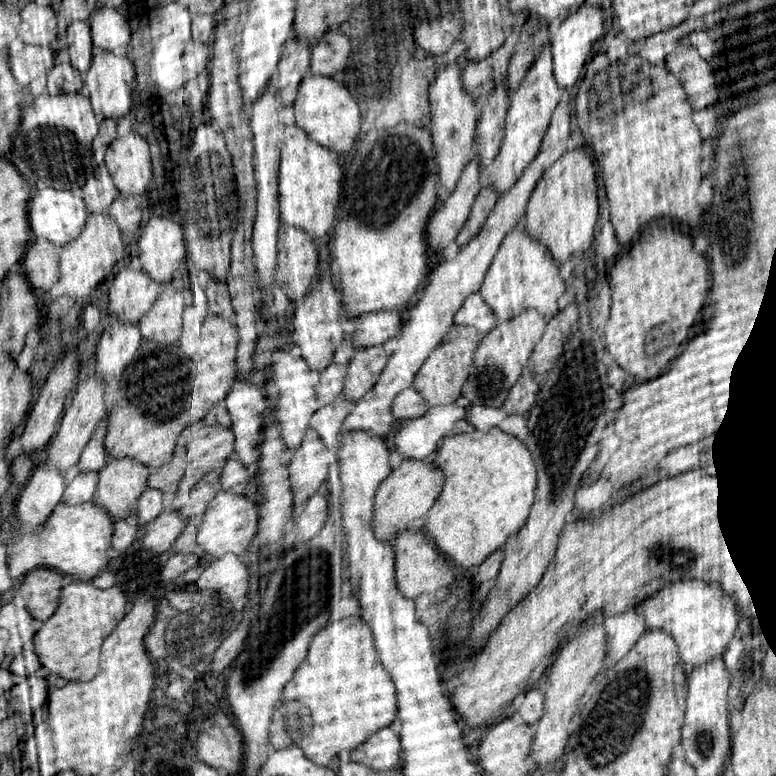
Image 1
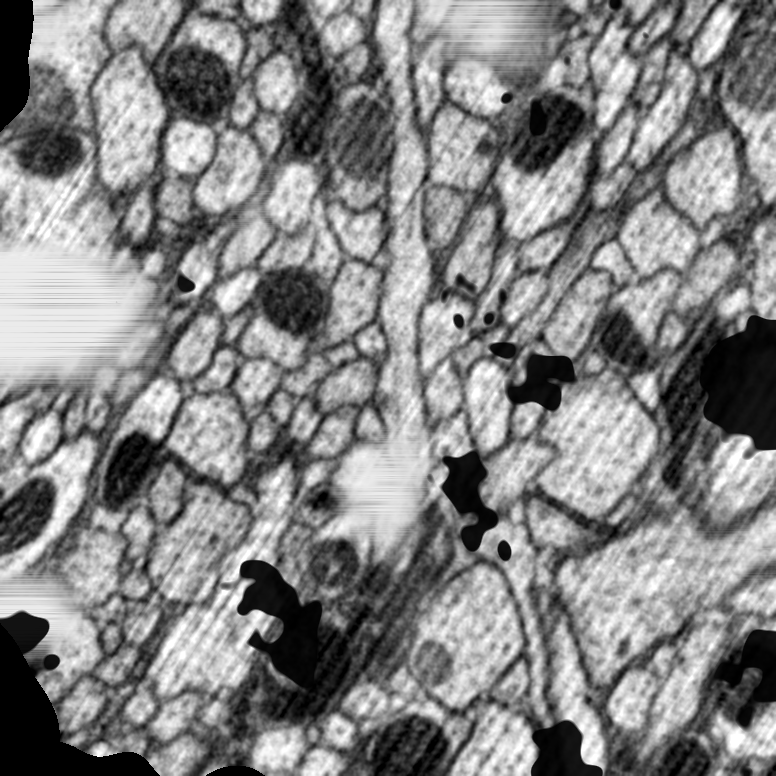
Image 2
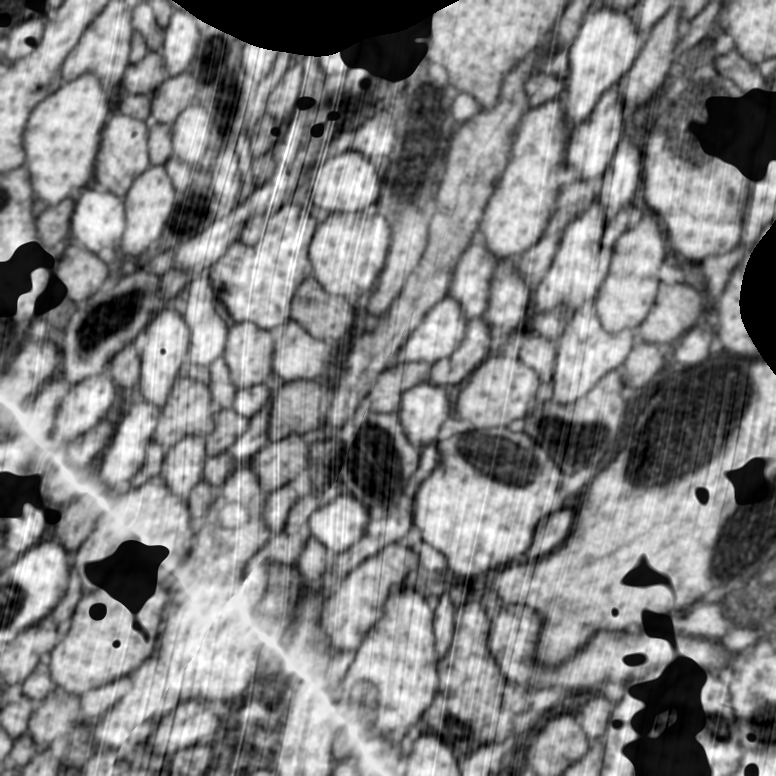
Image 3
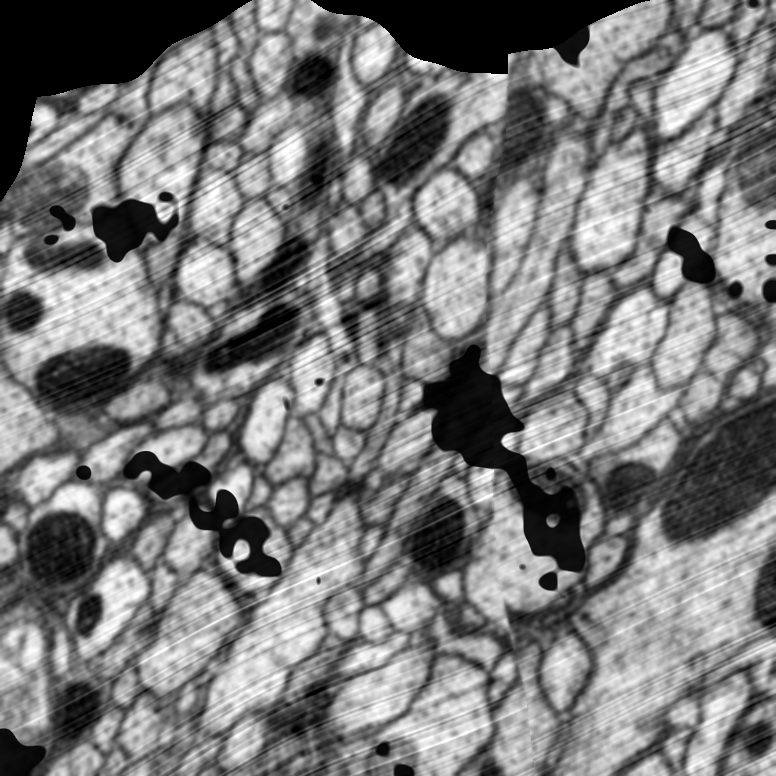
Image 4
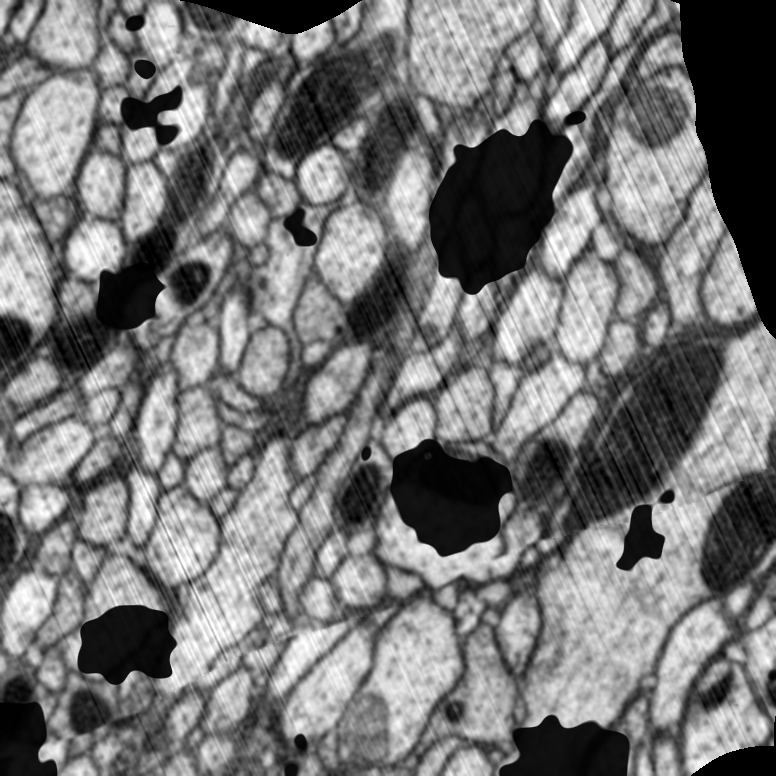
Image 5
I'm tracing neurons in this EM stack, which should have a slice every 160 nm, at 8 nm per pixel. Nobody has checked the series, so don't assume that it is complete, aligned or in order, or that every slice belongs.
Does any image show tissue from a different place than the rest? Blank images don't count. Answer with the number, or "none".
none

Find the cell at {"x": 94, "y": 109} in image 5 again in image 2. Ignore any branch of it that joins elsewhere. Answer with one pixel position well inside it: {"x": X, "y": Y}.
{"x": 131, "y": 109}

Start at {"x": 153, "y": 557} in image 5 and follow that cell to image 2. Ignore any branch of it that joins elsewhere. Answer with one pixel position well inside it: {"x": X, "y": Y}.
{"x": 210, "y": 435}

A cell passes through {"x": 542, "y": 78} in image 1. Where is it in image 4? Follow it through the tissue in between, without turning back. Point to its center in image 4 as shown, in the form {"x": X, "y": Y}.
{"x": 632, "y": 331}

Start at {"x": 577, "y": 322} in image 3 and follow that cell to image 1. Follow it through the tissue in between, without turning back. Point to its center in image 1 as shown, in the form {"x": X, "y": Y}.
{"x": 522, "y": 278}

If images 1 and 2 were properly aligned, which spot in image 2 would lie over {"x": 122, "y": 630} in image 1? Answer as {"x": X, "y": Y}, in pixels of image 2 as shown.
{"x": 237, "y": 550}

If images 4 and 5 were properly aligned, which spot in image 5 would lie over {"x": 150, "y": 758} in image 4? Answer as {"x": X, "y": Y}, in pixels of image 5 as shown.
{"x": 116, "y": 735}

